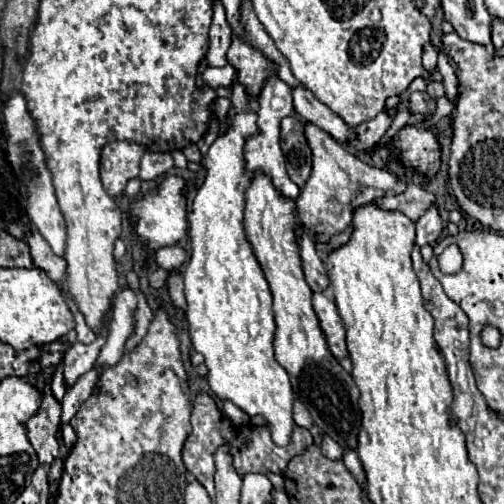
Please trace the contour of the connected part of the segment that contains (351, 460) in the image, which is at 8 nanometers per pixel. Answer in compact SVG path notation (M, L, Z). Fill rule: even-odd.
M346 448L346 450L344 450L344 458L342 458L342 462L344 462L346 468L356 476L356 480L364 486L364 470L362 470L362 464L360 464L360 460L358 460L358 454L356 454L354 450Z

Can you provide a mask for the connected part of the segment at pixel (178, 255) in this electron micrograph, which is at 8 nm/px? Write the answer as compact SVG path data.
M172 244L172 246L164 246L156 250L156 264L168 272L178 272L182 268L182 264L186 262L186 250L180 244Z

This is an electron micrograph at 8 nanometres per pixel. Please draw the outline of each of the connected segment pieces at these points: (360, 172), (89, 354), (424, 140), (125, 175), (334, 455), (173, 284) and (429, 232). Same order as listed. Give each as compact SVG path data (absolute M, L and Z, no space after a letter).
M304 122L304 134L308 140L308 146L312 148L312 174L302 188L296 206L300 222L306 230L310 230L318 242L328 244L332 236L344 232L352 224L352 216L356 208L380 198L380 196L394 196L406 190L406 184L402 180L396 180L394 174L388 170L372 168L366 162L358 160L354 154L344 150L328 132L322 128Z
M108 322L102 324L102 328L92 344L78 342L76 334L68 334L66 338L70 340L70 348L64 352L64 378L66 378L66 386L70 386L76 382L76 378L80 374L88 372L96 364L98 354L108 340Z
M406 126L400 130L398 138L392 140L394 144L394 156L404 166L412 166L418 172L426 174L426 178L434 176L440 166L440 146L430 132L418 130L414 126Z
M110 142L102 150L100 178L110 198L124 192L128 180L138 176L138 166L144 156L144 148L130 142Z
M324 436L322 438L322 452L324 456L332 458L332 460L340 460L342 458L342 448L338 442L334 442L330 436Z
M170 274L168 278L168 292L170 292L170 298L174 300L174 304L178 308L186 308L186 300L184 300L184 282L182 282L182 274Z
M430 206L418 220L416 220L416 244L434 244L442 236L442 220L436 206Z

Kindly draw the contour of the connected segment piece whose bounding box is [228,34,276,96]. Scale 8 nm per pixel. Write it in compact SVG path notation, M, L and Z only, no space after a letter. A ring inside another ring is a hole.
M236 34L232 36L232 46L228 50L228 62L238 72L238 82L250 96L256 96L260 92L266 76L270 76L276 68L262 52L244 44Z

